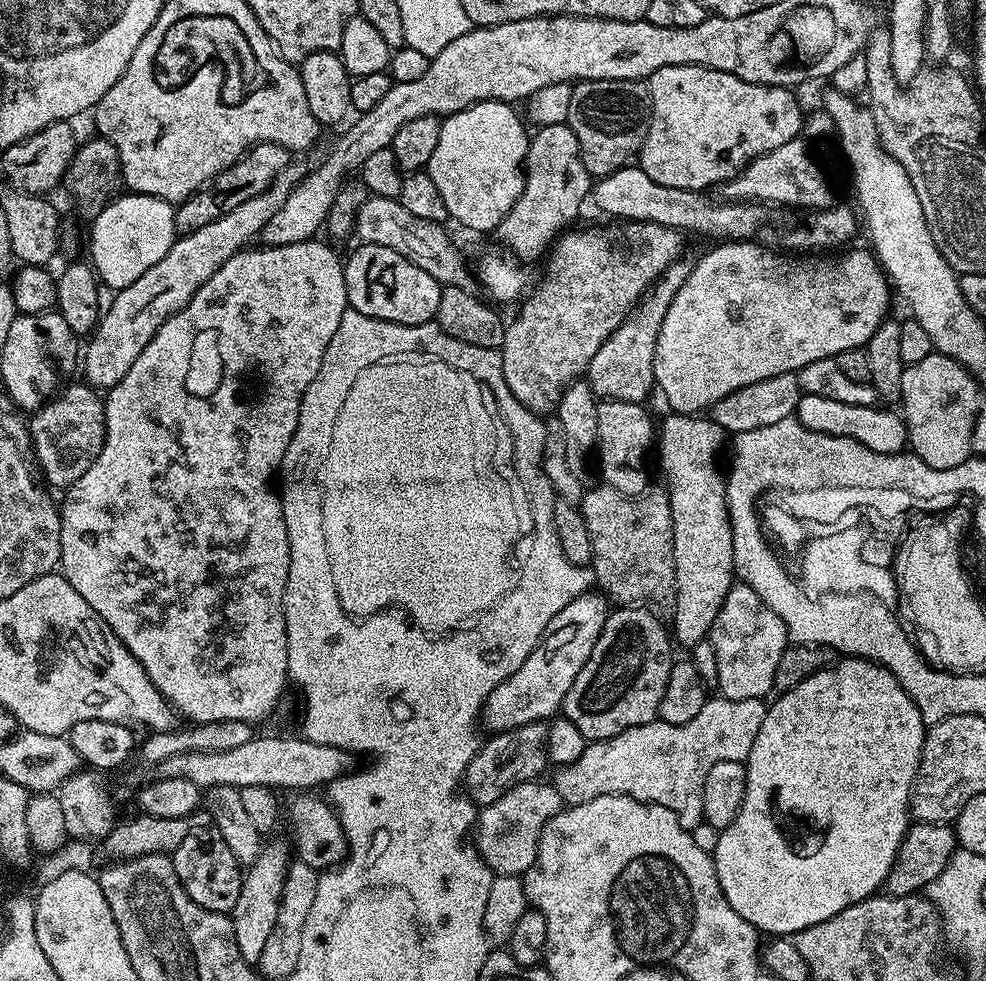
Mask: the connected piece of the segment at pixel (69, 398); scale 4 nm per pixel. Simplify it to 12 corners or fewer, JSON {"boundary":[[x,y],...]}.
{"boundary":[[69,383],[26,424],[53,489],[90,470],[106,438],[101,393]]}

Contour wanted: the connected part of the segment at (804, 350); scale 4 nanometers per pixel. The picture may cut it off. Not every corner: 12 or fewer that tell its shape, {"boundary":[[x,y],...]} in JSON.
{"boundary":[[717,243],[658,330],[673,413],[862,348],[867,247]]}

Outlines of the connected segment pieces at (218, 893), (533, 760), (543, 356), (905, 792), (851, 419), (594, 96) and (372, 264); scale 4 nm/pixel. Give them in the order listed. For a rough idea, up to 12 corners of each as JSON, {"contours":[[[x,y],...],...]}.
{"contours":[[[212,828],[186,834],[174,874],[198,906],[225,914],[242,866]],[[544,722],[489,735],[464,772],[477,806],[549,767]],[[628,222],[570,230],[504,325],[506,386],[541,418],[685,255]],[[837,659],[768,704],[711,853],[788,938],[883,889],[926,725]],[[801,395],[796,419],[899,456],[908,428],[888,406]],[[581,80],[566,123],[593,178],[629,167],[652,100],[639,80]],[[390,246],[344,260],[348,307],[433,323],[442,285]]]}

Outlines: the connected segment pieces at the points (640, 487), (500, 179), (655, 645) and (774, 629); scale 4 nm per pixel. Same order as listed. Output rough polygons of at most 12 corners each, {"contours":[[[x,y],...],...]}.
{"contours":[[[598,403],[598,472],[649,491],[654,422],[644,404]],[[511,103],[443,117],[426,171],[449,217],[495,233],[524,189]],[[644,606],[609,611],[563,715],[585,741],[657,719],[674,644]],[[733,583],[710,639],[723,699],[764,698],[790,643]]]}

